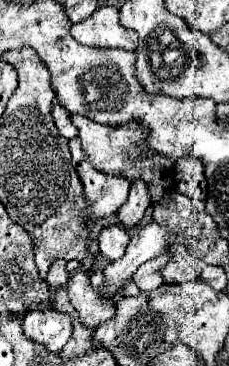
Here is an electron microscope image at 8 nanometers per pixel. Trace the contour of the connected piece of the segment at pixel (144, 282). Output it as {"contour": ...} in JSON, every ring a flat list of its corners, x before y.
{"contour":[[165,251,163,255,159,255,159,257,143,263,143,265,137,269,137,273,133,275,135,285,137,285,141,291,151,291,151,289,159,287,159,285,163,283,161,269,165,267,165,263,167,263,169,259,171,259,171,255,169,255,169,251]]}

